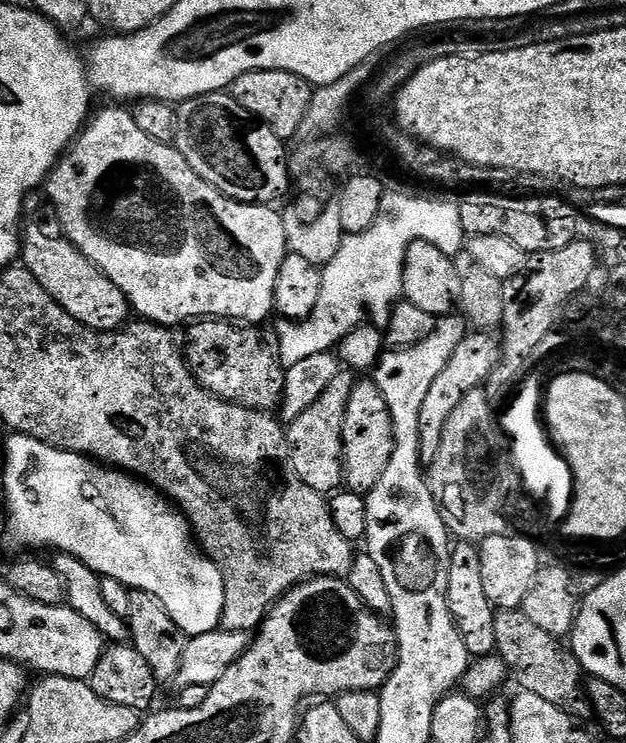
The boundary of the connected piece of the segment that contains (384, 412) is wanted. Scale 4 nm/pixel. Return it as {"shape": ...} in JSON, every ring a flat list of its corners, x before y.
{"shape":[[360,378,353,383,348,404,344,407,342,442,344,484,347,491,367,497,368,492,374,490,374,486,378,486,378,478,382,478,386,465,390,462,390,454,394,454,394,426,390,410,386,406,386,398,382,398,378,390,375,379]]}

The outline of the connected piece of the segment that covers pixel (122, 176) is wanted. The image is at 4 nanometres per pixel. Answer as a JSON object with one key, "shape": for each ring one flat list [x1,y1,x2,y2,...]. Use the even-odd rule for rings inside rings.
{"shape":[[108,106,95,113,91,117,90,123,84,131,76,137,71,148,61,156,56,167,53,168,51,176,46,181,48,196,52,199,52,204,56,207,56,216,60,219,63,235,71,240,72,244,79,252,86,254,118,290,128,300,131,311,136,312,137,317,145,321,173,326,179,320,187,322,201,321,205,318,215,318,217,320,227,320,233,322,243,322,248,326,260,326,268,315,273,315,276,303,274,302,274,288,278,282,278,272,282,270,282,262,290,254,288,239,286,238,286,226,284,217,275,207,267,204,243,204,237,200,231,200,228,196,223,196,218,189,210,186,194,170,190,170,190,162,182,158,182,154,172,144,154,142,154,138,146,138,146,134,138,122,134,122,131,111,124,106]]}

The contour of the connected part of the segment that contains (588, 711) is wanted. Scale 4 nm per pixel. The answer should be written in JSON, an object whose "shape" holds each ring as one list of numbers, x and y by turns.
{"shape":[[505,608,497,611,494,618,495,655,506,665,511,679,520,683,519,687,530,694,538,694,545,702,558,706,558,710,577,721,593,719,592,707,588,695,584,692,586,673,578,658,567,643,557,637,546,634,522,610]]}

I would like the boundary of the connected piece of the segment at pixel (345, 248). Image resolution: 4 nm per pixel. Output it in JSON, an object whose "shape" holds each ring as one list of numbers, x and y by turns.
{"shape":[[385,191,374,226,362,234,345,235,338,254,323,265,322,294,318,294,318,306,314,306,311,316,307,320,281,323,274,348,284,368,314,354,333,351,350,330,363,324,372,324,381,330,387,328,394,305,404,295,402,270,406,250,419,240,438,246,447,256,459,256,466,244,459,203]]}

